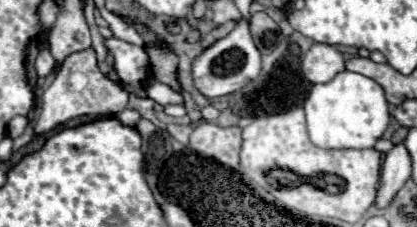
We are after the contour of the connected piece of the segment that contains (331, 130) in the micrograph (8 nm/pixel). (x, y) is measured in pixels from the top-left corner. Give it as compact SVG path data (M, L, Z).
M341 71L329 83L313 85L305 99L309 139L321 149L369 149L389 125L389 103L379 83L361 73Z

